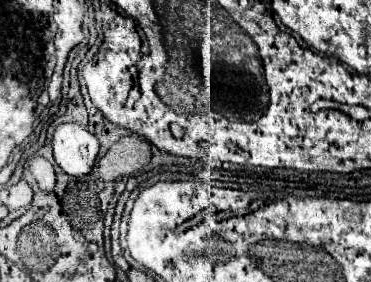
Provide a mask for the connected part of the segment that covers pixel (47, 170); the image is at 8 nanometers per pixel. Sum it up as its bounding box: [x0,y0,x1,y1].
[31,158,55,192]

